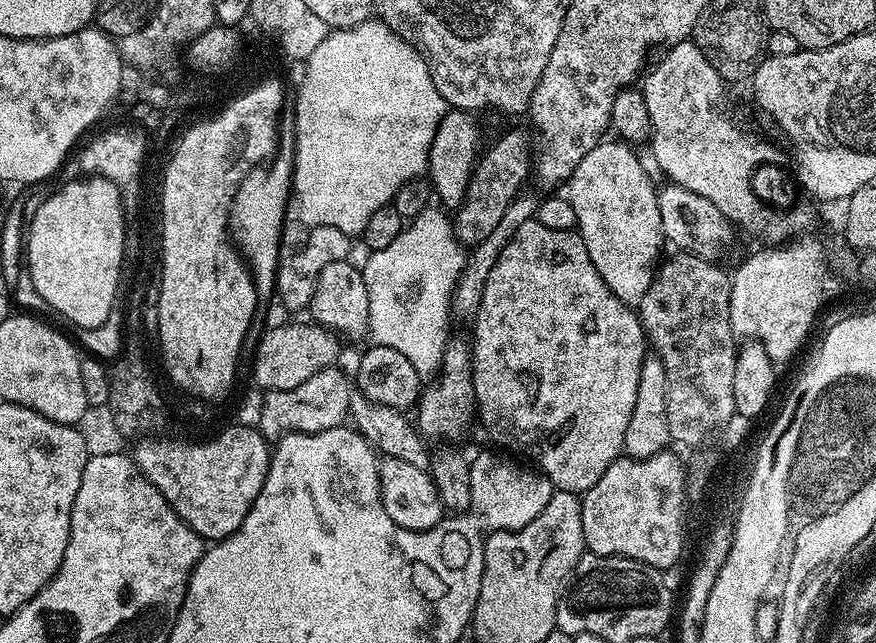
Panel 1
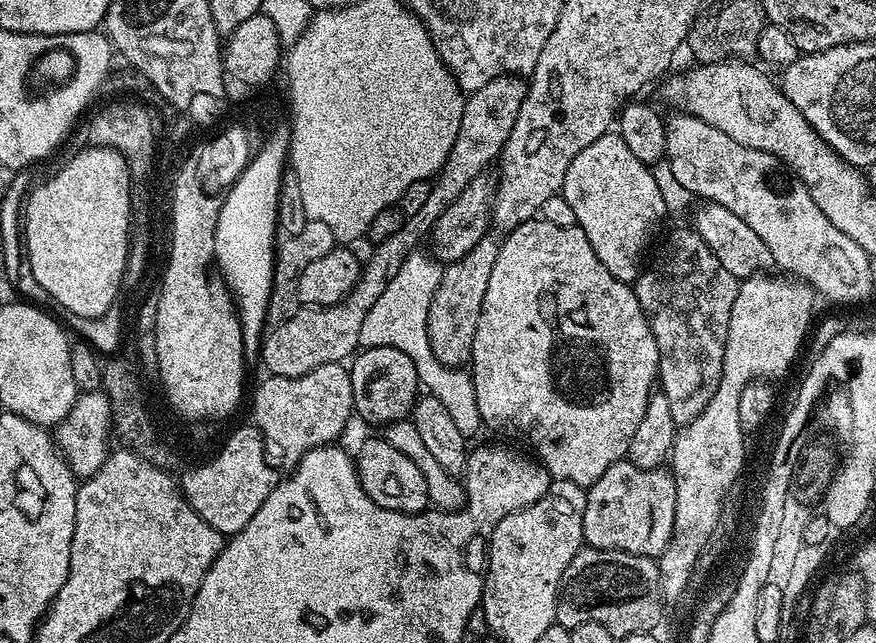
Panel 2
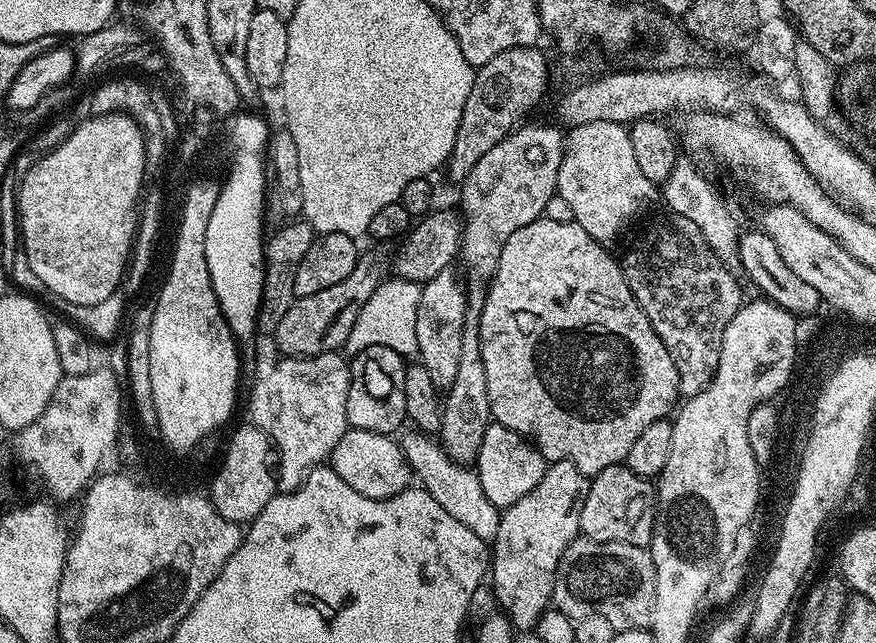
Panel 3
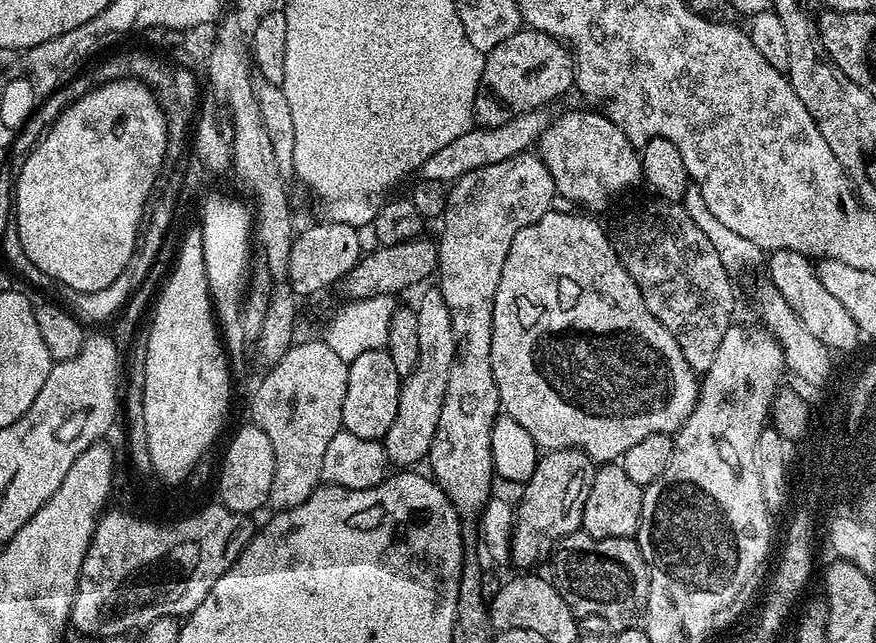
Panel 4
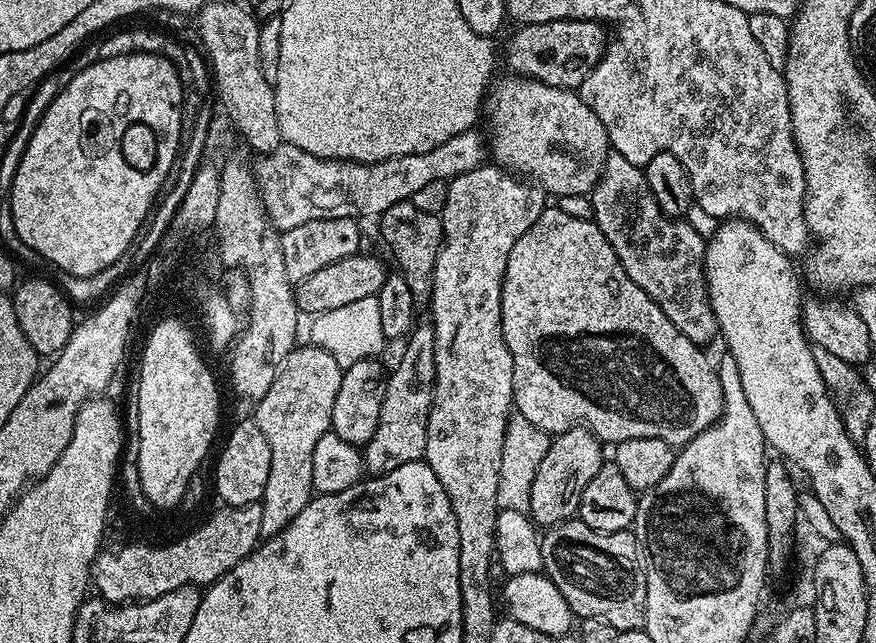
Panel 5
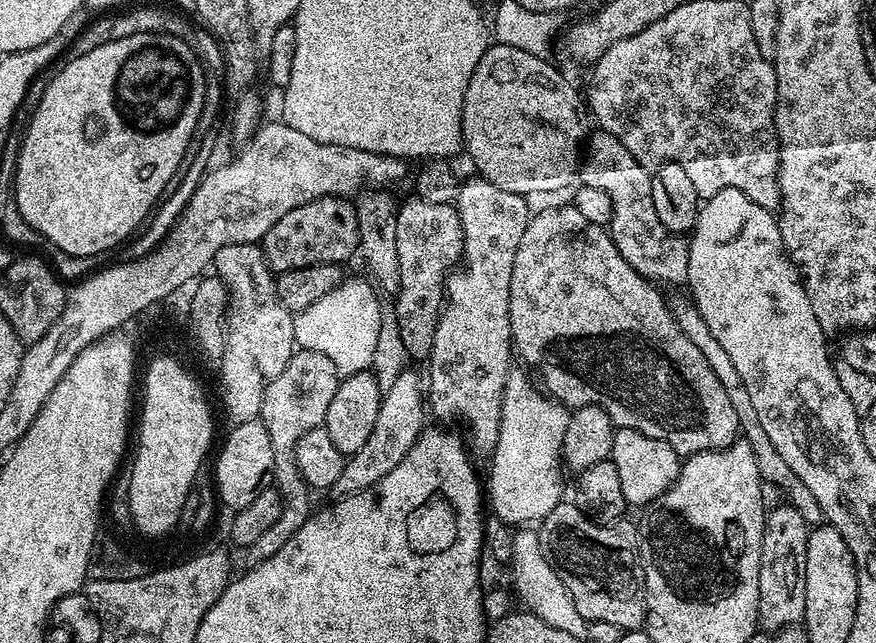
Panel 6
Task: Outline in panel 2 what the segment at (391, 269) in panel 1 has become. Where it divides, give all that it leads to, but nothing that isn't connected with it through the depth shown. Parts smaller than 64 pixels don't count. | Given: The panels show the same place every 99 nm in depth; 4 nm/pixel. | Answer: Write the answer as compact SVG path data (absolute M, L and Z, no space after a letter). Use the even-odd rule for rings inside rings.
M412 251L405 258L398 274L391 278L386 290L379 295L378 302L370 307L362 322L360 348L390 346L394 350L402 350L402 354L406 354L410 362L414 362L417 381L423 387L425 384L430 395L446 406L462 435L472 438L482 428L482 421L478 414L471 371L446 367L438 362L438 358L434 358L434 350L430 350L430 334L426 334L426 314L430 314L430 302L434 298L434 290L438 290L444 268L435 256L422 251Z

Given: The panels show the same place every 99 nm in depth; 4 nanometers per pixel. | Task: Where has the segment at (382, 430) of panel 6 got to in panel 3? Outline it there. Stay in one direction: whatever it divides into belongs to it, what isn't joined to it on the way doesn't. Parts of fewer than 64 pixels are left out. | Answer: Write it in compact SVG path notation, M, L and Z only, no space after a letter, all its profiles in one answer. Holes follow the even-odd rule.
M447 268L442 270L442 274L434 274L434 278L430 278L422 285L418 298L418 322L416 323L418 360L419 363L424 364L427 373L430 374L430 381L438 390L447 390L452 385L455 376L458 374L458 362L462 362L462 330L464 329L468 301L461 281L460 284L456 281L454 273L455 271L452 268Z

